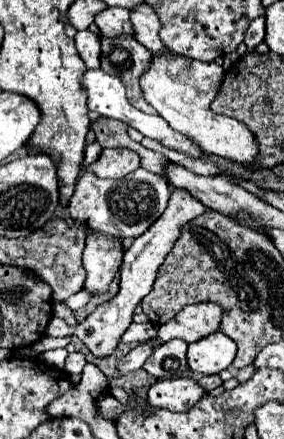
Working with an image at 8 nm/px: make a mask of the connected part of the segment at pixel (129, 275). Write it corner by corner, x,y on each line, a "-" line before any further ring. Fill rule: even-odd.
173,189
171,199
169,199
167,209
163,211
163,215
141,237
137,237
133,241
133,245
127,249
123,265
121,265
119,293
111,301
101,303
83,323
79,323
75,327
67,325
59,317
53,317
51,323
49,323
49,327
47,327
47,335
75,335
75,337
79,337
89,347
89,351
95,357
99,357
99,359
109,357
117,349
119,339
125,333
125,329
131,325
131,317
133,317
135,307
151,291
151,285
153,285
155,275
157,275
157,269
165,261
165,257
167,257
169,249
173,247
173,243
177,241
177,237
181,233
181,227
185,223
189,223
191,219
203,215
205,211
207,211
207,207
201,205
199,201
193,201
193,197
189,197
189,193
181,193
181,189

